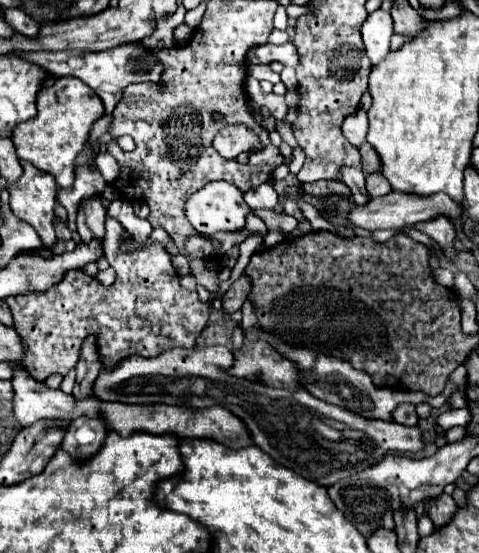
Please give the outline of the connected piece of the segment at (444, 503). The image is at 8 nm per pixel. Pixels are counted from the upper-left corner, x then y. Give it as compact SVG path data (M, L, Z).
M442 492L440 496L434 496L434 498L430 500L428 514L430 514L434 526L438 528L438 526L444 526L444 524L450 520L450 516L454 516L454 510L456 510L456 508L458 508L458 506L456 506L456 502L452 500L452 496Z

